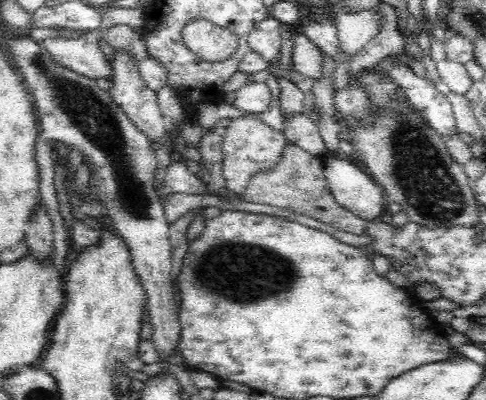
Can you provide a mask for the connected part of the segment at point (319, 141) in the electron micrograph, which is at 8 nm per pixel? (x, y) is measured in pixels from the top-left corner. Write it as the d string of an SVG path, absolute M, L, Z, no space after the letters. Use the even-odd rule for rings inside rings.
M297 113L295 117L285 117L283 119L283 131L288 139L288 143L297 145L322 159L328 155L325 140L320 134L318 124L314 123L305 113Z

